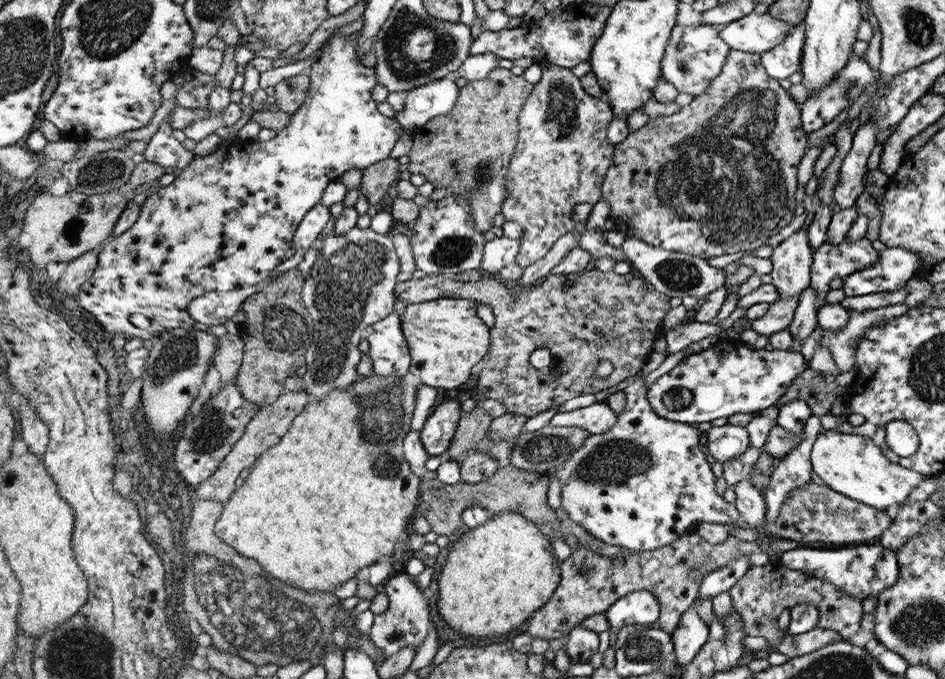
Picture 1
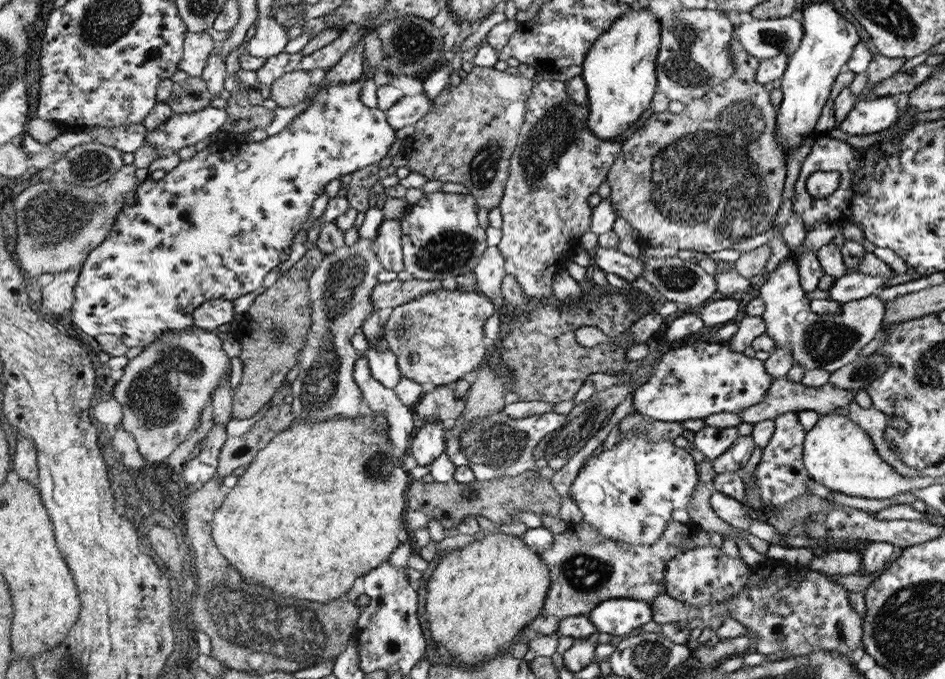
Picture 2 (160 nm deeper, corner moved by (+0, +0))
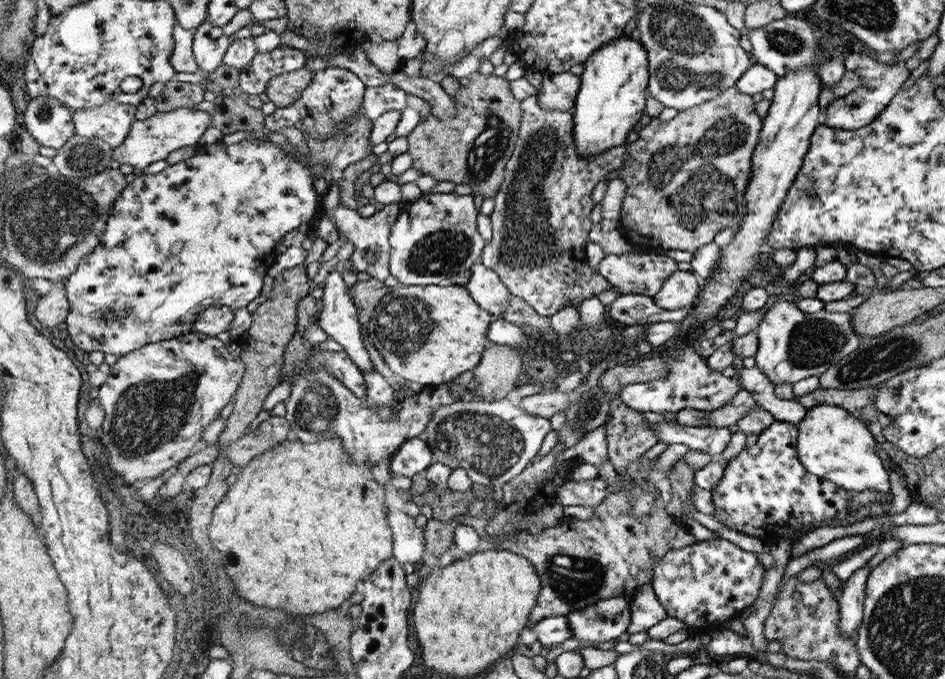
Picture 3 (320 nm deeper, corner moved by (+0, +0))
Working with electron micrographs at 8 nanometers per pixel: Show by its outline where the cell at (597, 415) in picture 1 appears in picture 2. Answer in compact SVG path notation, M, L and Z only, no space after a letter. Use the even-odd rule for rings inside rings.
M503 410L490 413L477 421L463 423L453 420L446 426L446 454L456 466L468 466L478 480L492 480L499 476L516 476L535 468L535 448L538 442L562 424L567 423L567 415L553 410L523 419L514 420Z

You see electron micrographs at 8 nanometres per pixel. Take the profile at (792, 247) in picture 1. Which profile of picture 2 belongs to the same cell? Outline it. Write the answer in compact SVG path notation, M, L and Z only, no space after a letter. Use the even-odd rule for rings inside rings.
M798 251L785 258L775 271L767 275L766 283L759 289L759 298L764 302L765 311L761 314L766 325L766 334L775 342L776 349L790 347L792 349L792 359L794 364L802 365L804 371L812 369L827 368L833 371L838 368L847 367L853 363L860 354L860 351L882 331L882 324L886 318L886 302L880 300L875 294L860 300L852 300L848 303L842 303L836 316L824 317L820 313L812 310L805 292L800 285L800 276L798 276Z

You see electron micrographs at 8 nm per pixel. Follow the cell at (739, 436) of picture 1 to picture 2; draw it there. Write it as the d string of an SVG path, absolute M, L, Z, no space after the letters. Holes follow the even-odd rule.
M706 425L694 432L693 444L706 459L713 460L718 458L738 435L736 427L716 428Z

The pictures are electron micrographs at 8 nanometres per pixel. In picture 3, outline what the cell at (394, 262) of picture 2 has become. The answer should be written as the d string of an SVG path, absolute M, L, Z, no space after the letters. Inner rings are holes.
M398 203L384 205L382 211L376 212L373 216L368 218L360 216L356 209L352 210L341 204L332 209L332 212L326 213L330 221L336 223L339 234L346 236L348 243L352 243L354 254L352 254L350 259L353 264L357 266L359 272L367 272L372 279L382 282L387 279L388 276L390 276L389 256L390 252L392 252L389 236L392 226L396 223L400 215L400 206Z

